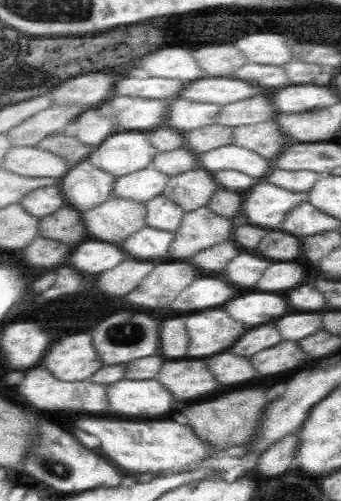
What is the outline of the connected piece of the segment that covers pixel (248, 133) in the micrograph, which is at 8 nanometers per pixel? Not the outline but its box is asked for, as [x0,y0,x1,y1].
[231,121,288,161]

